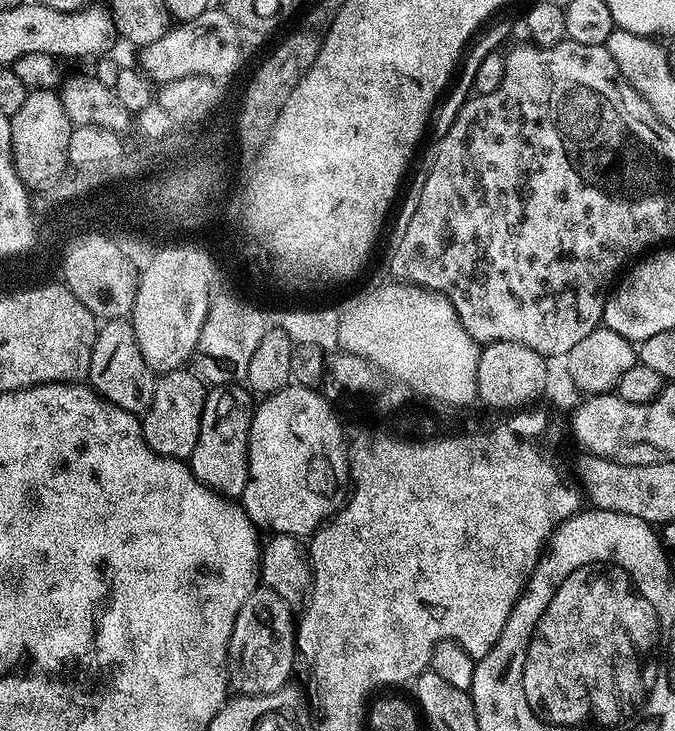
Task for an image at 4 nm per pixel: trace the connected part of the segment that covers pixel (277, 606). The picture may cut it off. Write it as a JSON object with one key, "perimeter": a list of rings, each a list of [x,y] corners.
{"perimeter":[[[256,587],[250,598],[242,602],[242,610],[238,610],[238,618],[230,634],[226,671],[231,691],[242,696],[271,697],[275,694],[291,678],[292,663],[298,660],[297,627],[293,605],[278,598],[274,590]]]}

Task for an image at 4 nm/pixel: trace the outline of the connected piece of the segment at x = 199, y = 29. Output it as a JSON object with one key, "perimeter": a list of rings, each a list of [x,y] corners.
{"perimeter":[[[219,7],[198,14],[198,18],[186,20],[169,27],[158,42],[150,42],[139,49],[139,67],[144,74],[159,85],[166,85],[187,76],[228,76],[240,64],[244,48],[240,45],[242,29]]]}

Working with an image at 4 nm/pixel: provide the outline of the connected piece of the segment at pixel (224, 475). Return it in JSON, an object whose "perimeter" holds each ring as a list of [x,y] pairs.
{"perimeter":[[[239,383],[215,385],[205,395],[202,426],[190,457],[190,467],[207,488],[224,498],[243,497],[244,487],[248,485],[248,435],[253,411],[253,393]]]}

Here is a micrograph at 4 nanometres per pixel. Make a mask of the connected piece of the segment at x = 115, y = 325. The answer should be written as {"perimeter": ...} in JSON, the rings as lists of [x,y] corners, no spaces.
{"perimeter":[[[131,319],[106,320],[97,327],[94,354],[90,354],[90,370],[86,377],[93,392],[122,410],[143,414],[154,402],[157,379],[157,373],[153,372],[152,367],[146,362],[146,358],[142,358],[142,350],[138,350],[138,338],[134,338],[134,326]]]}

